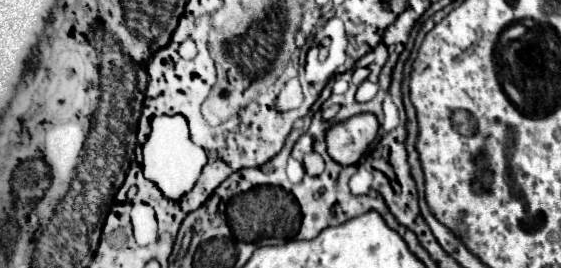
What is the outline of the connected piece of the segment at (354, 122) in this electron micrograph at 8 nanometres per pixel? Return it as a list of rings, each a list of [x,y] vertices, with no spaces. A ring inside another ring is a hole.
[[[355,115],[327,131],[327,151],[341,165],[355,165],[375,139],[377,129],[375,115]]]

